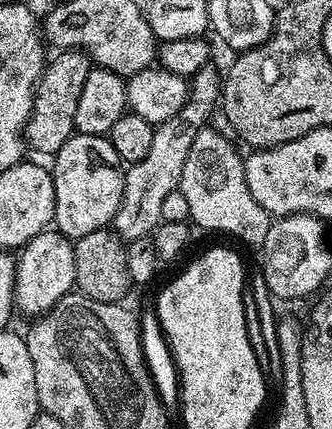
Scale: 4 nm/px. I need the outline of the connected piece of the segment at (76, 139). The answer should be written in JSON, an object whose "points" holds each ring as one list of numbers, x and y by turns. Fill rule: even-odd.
{"points":[[75,132,53,155,53,161,54,229,72,240,89,236,89,232,108,229,115,221,117,208,121,208,125,173,110,137]]}

